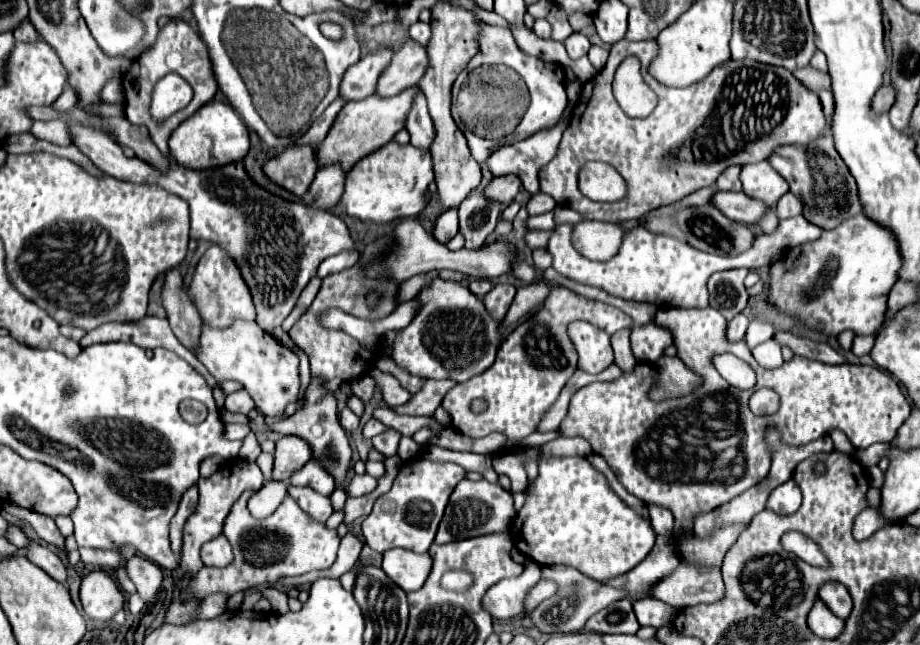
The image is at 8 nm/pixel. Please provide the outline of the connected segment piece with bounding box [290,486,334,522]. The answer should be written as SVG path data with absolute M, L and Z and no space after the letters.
M290 486L290 496L292 496L292 498L300 504L300 508L302 508L304 512L308 512L314 520L326 522L326 520L330 518L330 514L334 512L330 498L318 494L318 492L312 490L312 488L296 488L296 486Z

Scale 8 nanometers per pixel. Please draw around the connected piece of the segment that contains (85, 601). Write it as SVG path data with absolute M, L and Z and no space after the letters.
M90 572L88 576L82 578L80 602L82 602L86 618L90 618L92 622L102 622L102 620L110 622L114 614L124 606L124 592L118 590L118 584L106 572Z

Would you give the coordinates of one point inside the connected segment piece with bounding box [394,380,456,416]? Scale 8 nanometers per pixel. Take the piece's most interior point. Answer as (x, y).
(424, 403)

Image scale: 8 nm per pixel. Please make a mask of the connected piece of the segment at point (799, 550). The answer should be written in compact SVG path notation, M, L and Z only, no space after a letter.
M786 532L782 536L782 546L788 552L794 552L798 558L802 558L804 562L808 562L812 566L820 566L820 568L828 568L830 566L828 558L822 552L822 548L812 538L808 538L802 532Z

